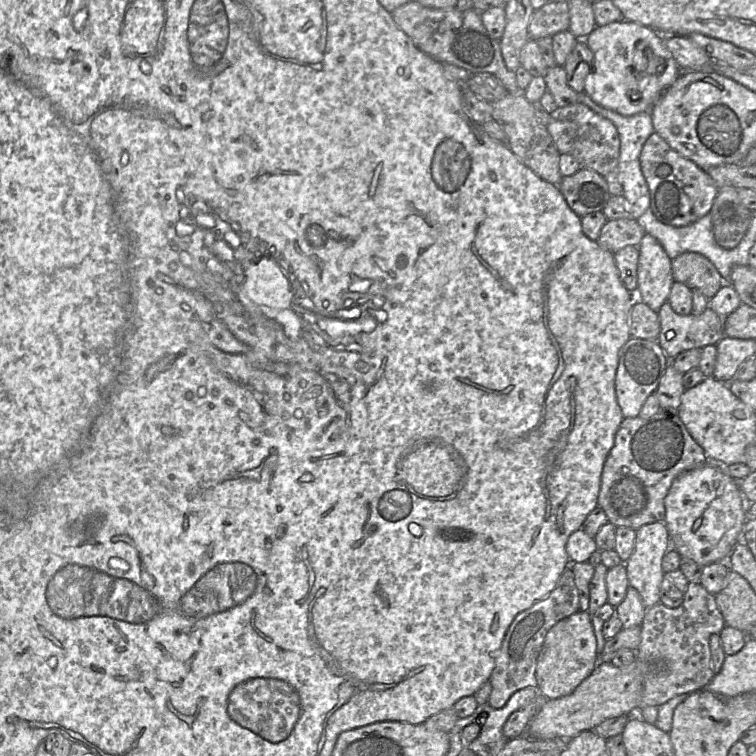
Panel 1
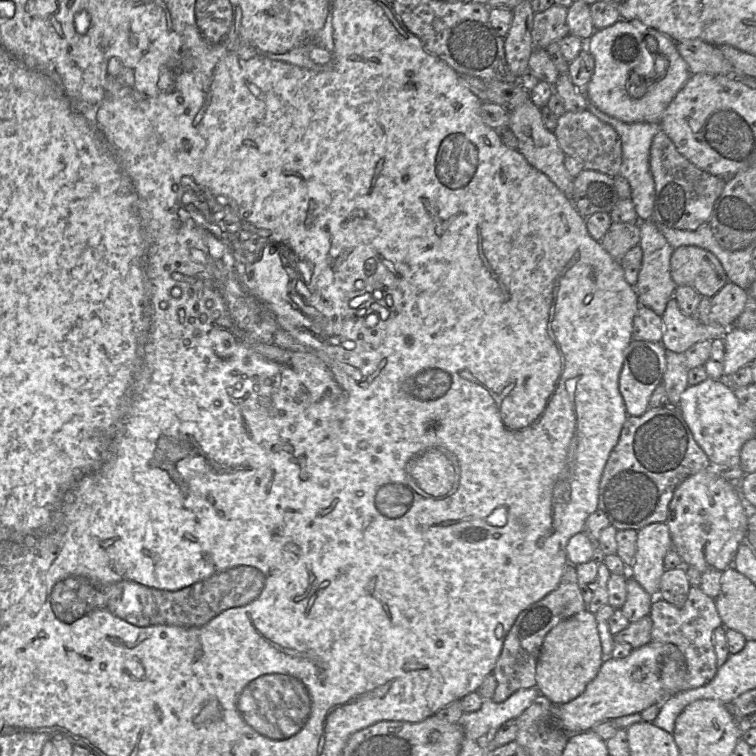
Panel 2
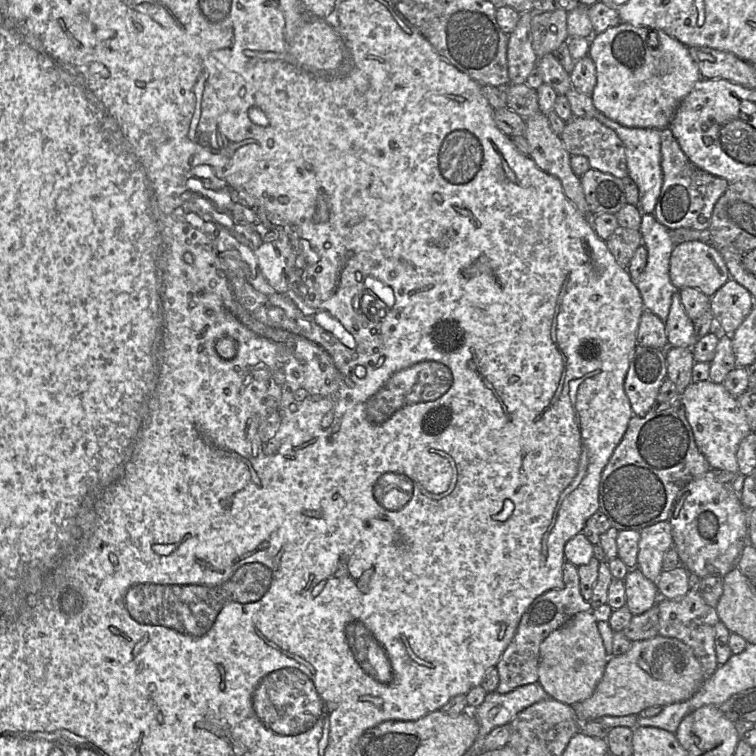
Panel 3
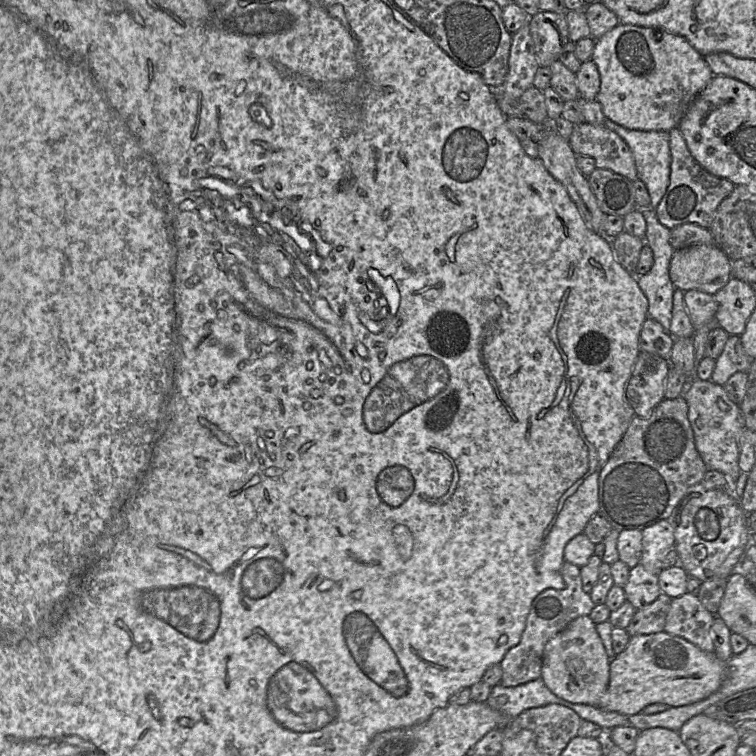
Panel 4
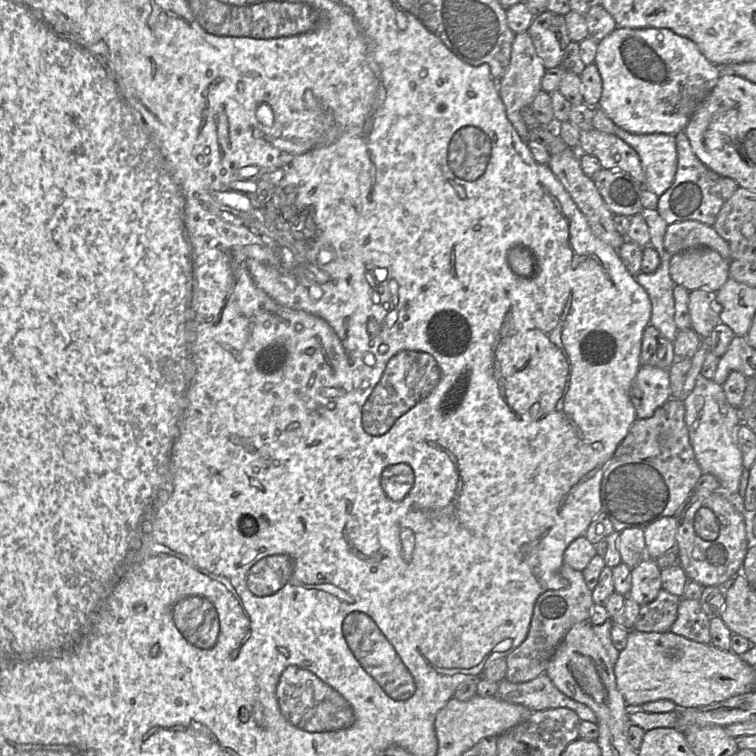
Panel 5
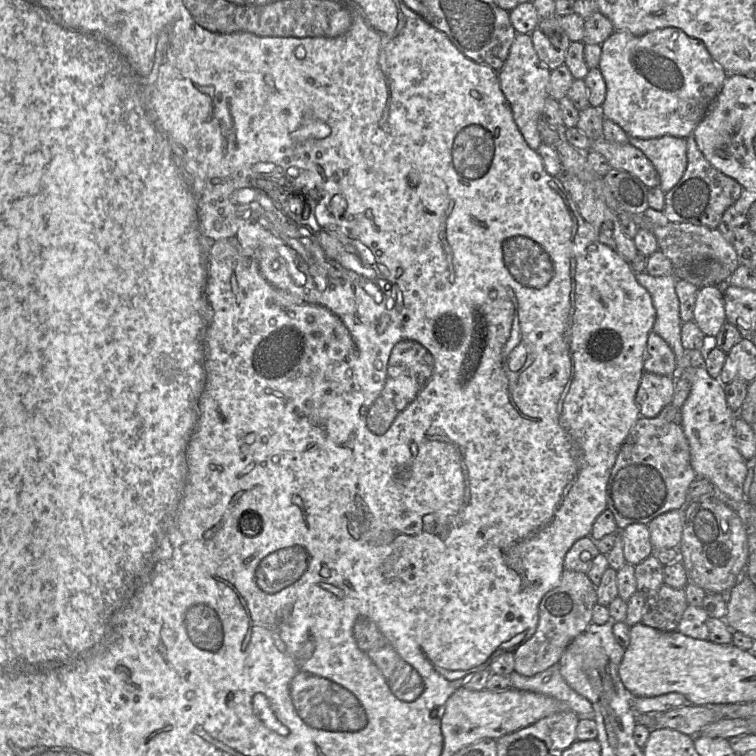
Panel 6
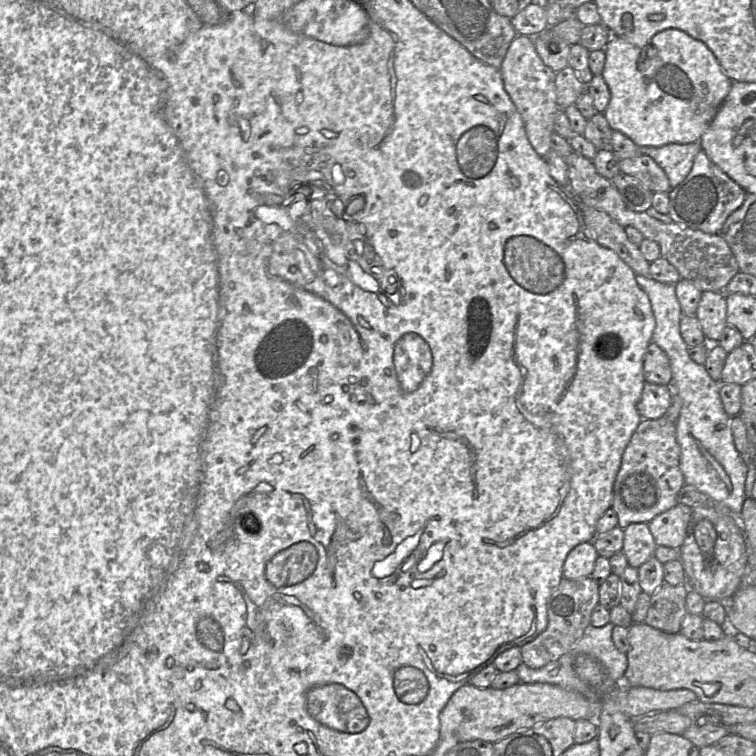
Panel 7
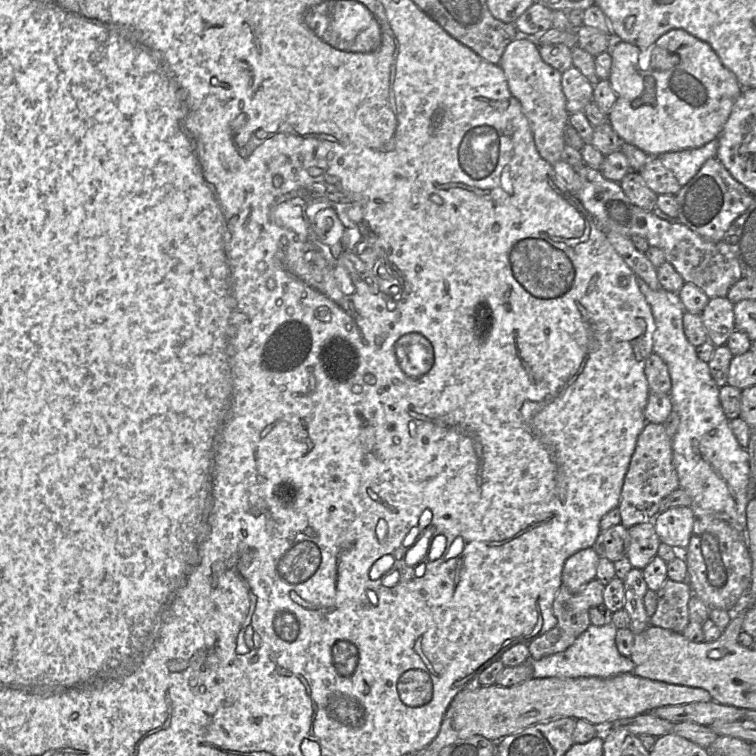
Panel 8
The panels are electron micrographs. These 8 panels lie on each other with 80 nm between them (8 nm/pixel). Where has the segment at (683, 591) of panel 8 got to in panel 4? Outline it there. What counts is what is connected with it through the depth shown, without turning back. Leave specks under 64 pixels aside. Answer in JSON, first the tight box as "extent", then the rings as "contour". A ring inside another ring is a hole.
{"extent":[626,593,672,636],"contour":[[[664,593],[648,606],[645,606],[633,615],[626,629],[630,636],[648,635],[664,631],[666,616],[672,599]]]}

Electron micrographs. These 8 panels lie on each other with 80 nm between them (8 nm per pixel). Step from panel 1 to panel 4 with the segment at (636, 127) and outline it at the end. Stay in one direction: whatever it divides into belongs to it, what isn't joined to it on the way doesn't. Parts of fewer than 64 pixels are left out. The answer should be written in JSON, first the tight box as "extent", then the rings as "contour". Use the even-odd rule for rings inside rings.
{"extent":[604,118,671,208],"contour":[[[608,118],[604,125],[618,134],[630,148],[637,169],[638,179],[643,181],[656,208],[669,185],[671,153],[669,133],[666,131],[631,130]]]}

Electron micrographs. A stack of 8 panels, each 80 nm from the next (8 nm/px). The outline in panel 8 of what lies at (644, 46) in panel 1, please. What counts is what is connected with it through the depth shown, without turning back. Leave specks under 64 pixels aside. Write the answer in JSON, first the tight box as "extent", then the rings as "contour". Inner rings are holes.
{"extent":[608,29,743,156],"contour":[[[681,29],[668,31],[647,49],[615,40],[609,51],[612,64],[608,80],[616,101],[608,121],[623,142],[636,146],[649,156],[699,148],[717,139],[743,91],[735,75],[722,64],[714,50]]]}

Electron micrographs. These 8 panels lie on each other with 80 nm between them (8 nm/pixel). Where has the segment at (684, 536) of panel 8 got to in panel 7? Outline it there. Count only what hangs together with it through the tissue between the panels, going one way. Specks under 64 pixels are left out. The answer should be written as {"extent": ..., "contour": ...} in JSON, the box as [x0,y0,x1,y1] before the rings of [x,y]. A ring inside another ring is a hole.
{"extent":[648,504,691,550],"contour":[[[677,504],[648,523],[657,546],[667,546],[679,550],[685,539],[690,511],[691,508]]]}

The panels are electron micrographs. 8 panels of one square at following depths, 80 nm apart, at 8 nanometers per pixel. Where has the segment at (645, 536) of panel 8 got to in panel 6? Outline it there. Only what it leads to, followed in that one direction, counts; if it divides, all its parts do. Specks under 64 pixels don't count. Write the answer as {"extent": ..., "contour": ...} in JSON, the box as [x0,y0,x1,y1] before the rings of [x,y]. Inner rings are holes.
{"extent":[619,524,654,566],"contour":[[[632,524],[619,531],[626,563],[636,566],[650,556],[654,548],[646,524]]]}

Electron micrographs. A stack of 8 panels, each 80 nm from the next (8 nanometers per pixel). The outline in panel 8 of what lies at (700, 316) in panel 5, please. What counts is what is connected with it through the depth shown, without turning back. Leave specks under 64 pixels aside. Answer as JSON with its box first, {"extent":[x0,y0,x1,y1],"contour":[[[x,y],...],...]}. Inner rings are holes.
{"extent":[700,297,735,347],"contour":[[[726,297],[711,298],[700,313],[708,341],[716,347],[725,345],[735,330],[733,307]]]}

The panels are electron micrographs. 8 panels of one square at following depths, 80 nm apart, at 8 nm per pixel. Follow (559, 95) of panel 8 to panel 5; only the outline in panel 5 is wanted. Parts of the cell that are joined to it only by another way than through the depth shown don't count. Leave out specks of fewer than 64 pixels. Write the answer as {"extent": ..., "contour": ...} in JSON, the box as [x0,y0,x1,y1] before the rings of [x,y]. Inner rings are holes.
{"extent":[498,32,546,142],"contour":[[[528,32],[515,34],[509,67],[504,76],[498,80],[498,90],[505,106],[508,120],[517,131],[519,137],[525,142],[531,140],[529,140],[528,126],[522,119],[521,110],[524,107],[530,106],[535,96],[542,90],[541,81],[545,71],[546,68],[538,57]]]}

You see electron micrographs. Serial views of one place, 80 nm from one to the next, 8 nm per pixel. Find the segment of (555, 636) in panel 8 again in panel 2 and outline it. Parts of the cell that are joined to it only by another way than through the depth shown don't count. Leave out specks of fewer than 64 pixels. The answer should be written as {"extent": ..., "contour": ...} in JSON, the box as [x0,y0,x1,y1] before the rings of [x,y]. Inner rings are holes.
{"extent":[491,563,586,703],"contour":[[[568,563],[564,568],[558,587],[523,610],[507,634],[492,671],[497,686],[491,699],[495,703],[502,703],[520,689],[536,687],[536,668],[544,638],[561,621],[586,609],[578,585],[576,567]]]}

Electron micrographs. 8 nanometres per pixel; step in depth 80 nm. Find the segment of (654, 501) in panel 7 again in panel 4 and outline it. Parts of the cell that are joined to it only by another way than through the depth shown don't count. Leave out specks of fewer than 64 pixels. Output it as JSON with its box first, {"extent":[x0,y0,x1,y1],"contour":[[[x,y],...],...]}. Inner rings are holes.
{"extent":[598,396,707,531],"contour":[[[683,396],[663,399],[648,418],[640,418],[637,415],[633,417],[622,439],[605,463],[599,476],[598,513],[609,521],[612,529],[642,531],[660,520],[668,519],[687,490],[700,483],[707,471],[695,446],[686,400]]]}

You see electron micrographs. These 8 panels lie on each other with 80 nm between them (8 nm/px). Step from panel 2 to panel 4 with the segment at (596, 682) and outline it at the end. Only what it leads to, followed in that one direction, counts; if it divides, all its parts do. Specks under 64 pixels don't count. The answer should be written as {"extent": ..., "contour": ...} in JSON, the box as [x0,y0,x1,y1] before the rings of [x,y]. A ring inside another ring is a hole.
{"extent":[597,631,726,716],"contour":[[[664,631],[630,636],[624,651],[610,660],[608,688],[597,707],[631,716],[651,704],[680,707],[696,703],[719,689],[726,663],[714,652],[703,651],[684,638]]]}

